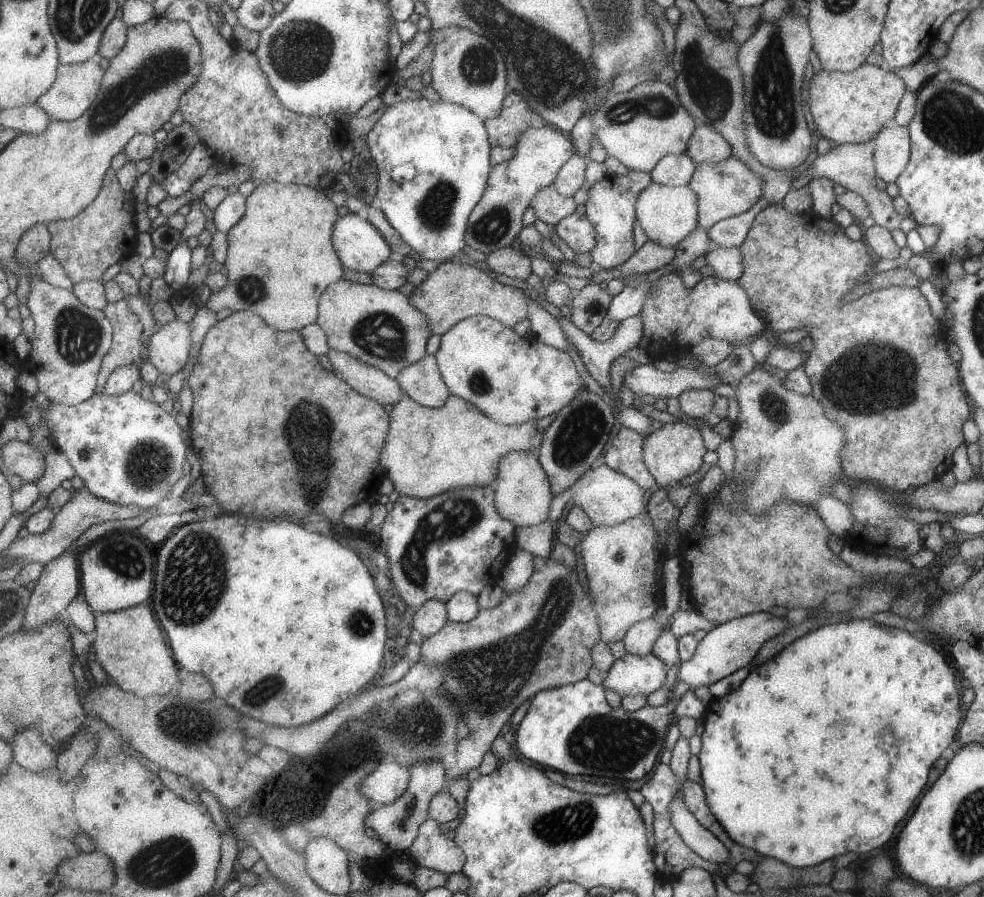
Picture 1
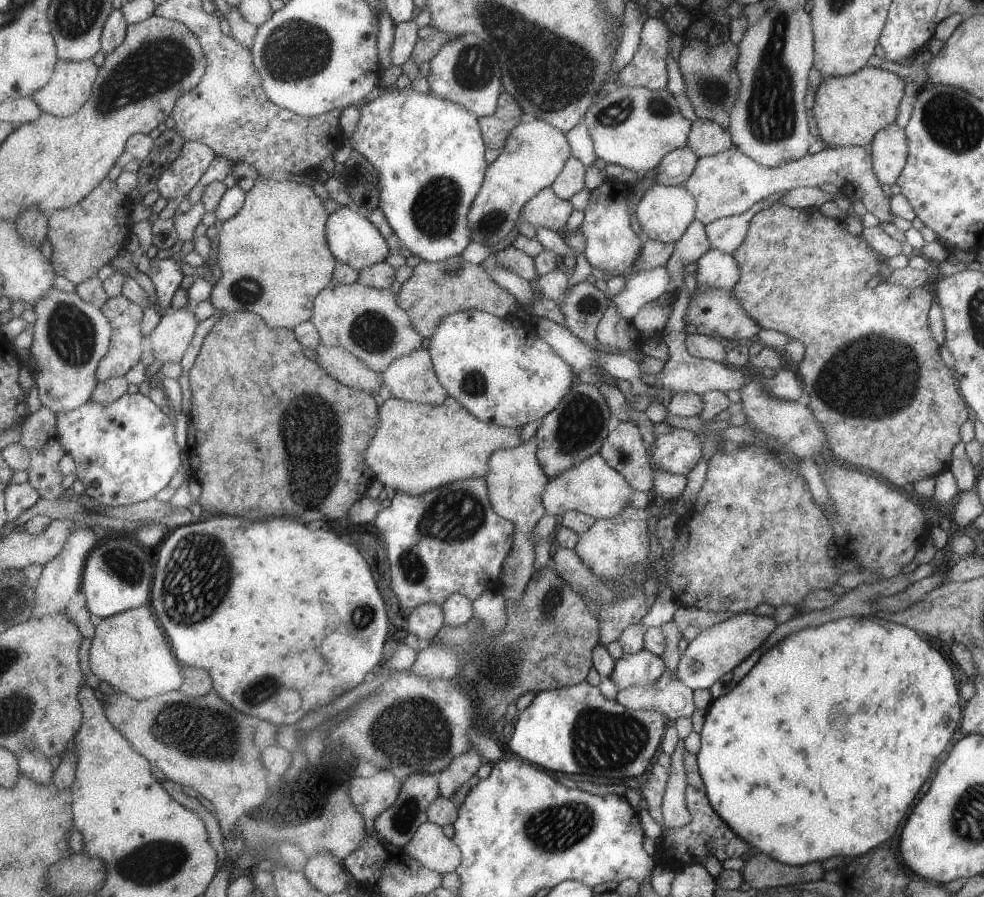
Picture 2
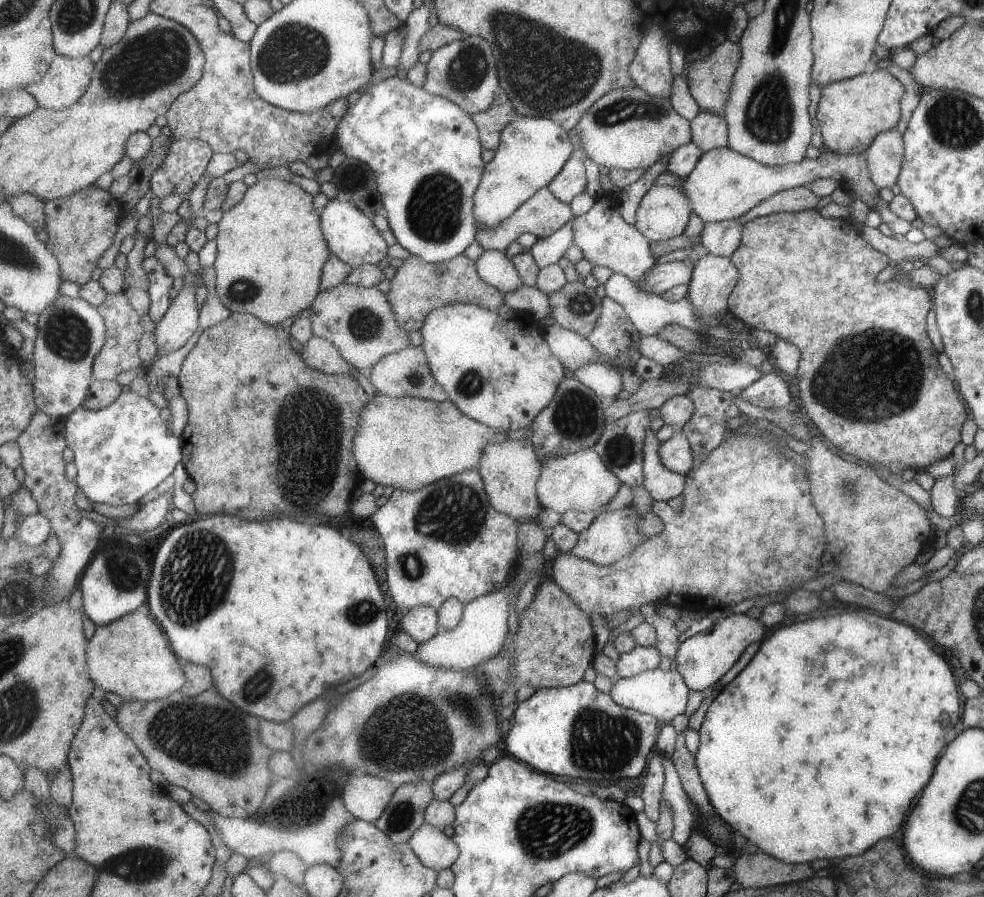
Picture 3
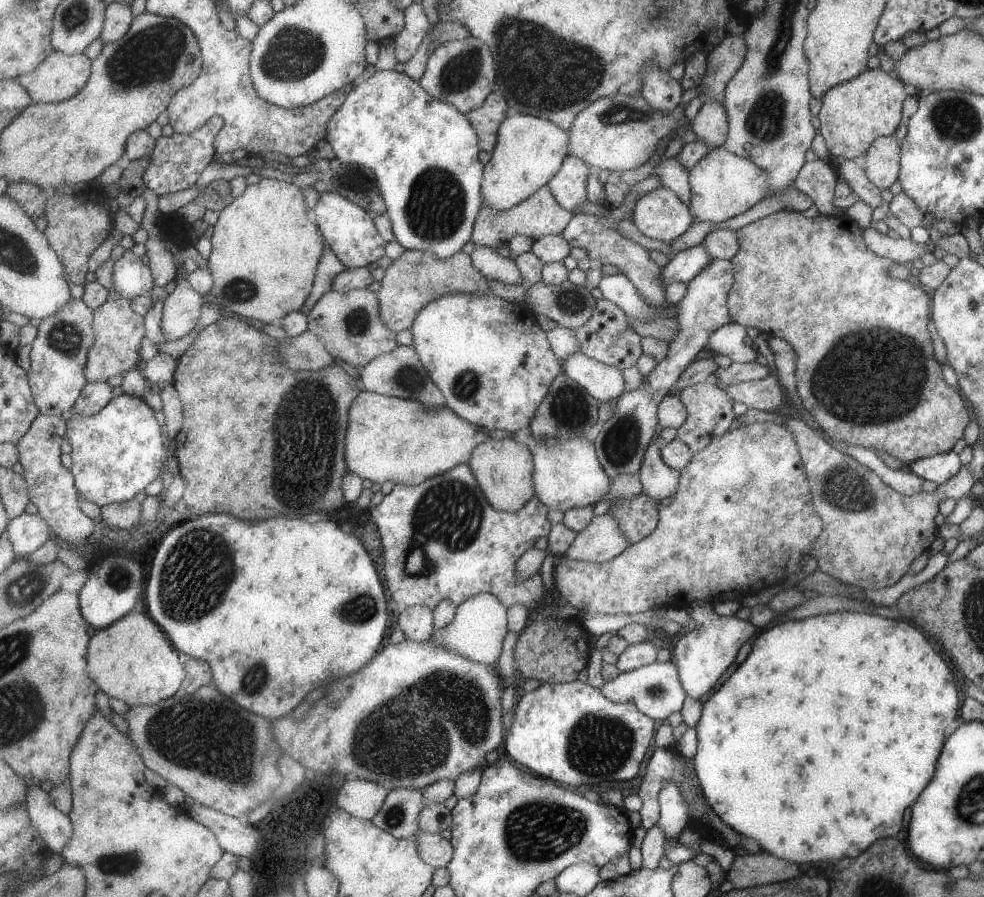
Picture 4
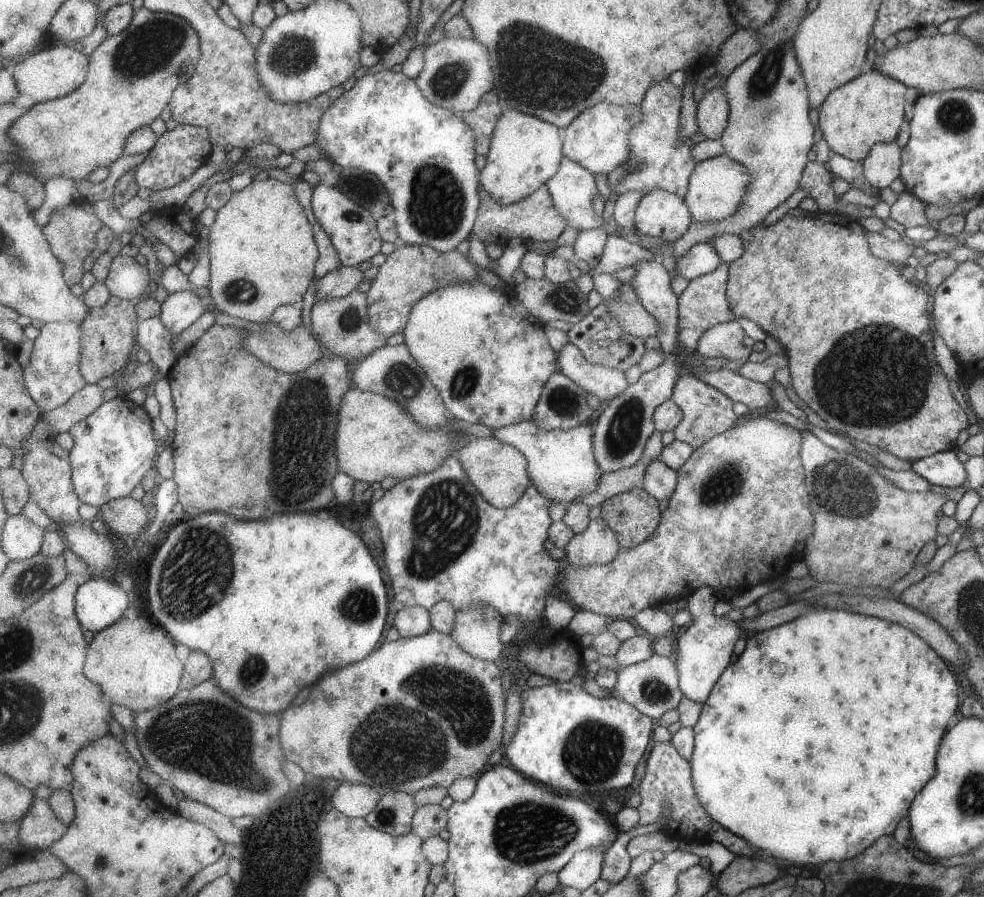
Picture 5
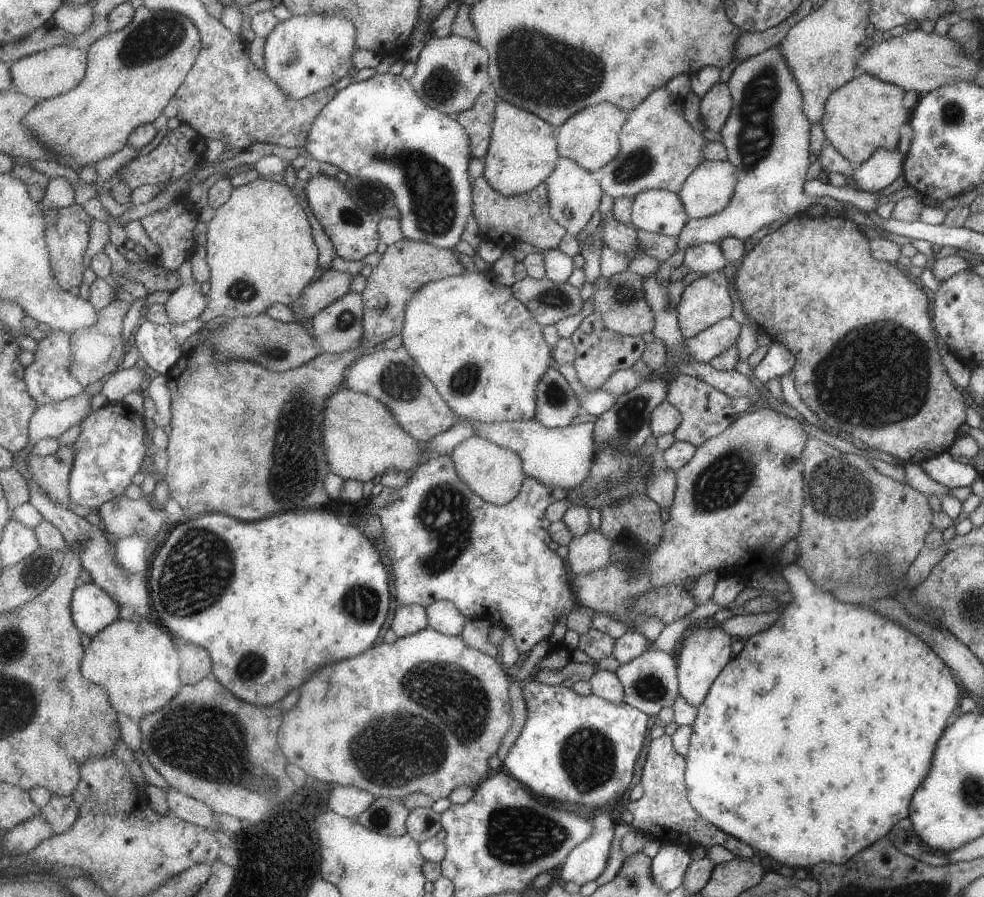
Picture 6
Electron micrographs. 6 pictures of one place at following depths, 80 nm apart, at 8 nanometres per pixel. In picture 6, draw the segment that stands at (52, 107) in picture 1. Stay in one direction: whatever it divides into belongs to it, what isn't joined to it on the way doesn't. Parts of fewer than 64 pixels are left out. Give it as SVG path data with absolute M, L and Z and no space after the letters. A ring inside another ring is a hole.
M55 44L54 47L38 51L15 61L11 67L14 89L44 101L77 88L86 77L88 53L74 45Z

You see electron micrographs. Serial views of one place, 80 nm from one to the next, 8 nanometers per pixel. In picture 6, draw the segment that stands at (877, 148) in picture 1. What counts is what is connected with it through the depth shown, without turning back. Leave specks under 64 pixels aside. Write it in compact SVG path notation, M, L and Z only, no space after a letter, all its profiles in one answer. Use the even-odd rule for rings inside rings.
M879 149L856 166L850 185L867 192L877 192L889 186L902 174L903 157L898 150Z

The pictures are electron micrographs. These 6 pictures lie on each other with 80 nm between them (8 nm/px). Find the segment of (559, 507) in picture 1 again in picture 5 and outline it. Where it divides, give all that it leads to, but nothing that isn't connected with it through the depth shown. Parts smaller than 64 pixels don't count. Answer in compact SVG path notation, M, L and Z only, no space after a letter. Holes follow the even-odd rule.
M531 421L520 422L518 425L507 425L493 429L493 437L499 439L503 444L514 446L519 449L527 458L527 474L530 484L533 485L539 494L548 498L552 503L569 504L583 495L594 492L600 481L601 472L594 459L592 447L592 435L589 431L591 424L585 423L567 430L540 430Z

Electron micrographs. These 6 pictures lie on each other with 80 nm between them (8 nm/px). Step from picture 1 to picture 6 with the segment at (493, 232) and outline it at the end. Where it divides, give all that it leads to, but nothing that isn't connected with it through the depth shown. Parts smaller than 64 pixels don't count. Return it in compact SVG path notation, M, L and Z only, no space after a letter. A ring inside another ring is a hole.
M496 100L490 144L484 157L482 177L497 194L514 197L534 189L550 176L559 158L557 128L533 113Z

